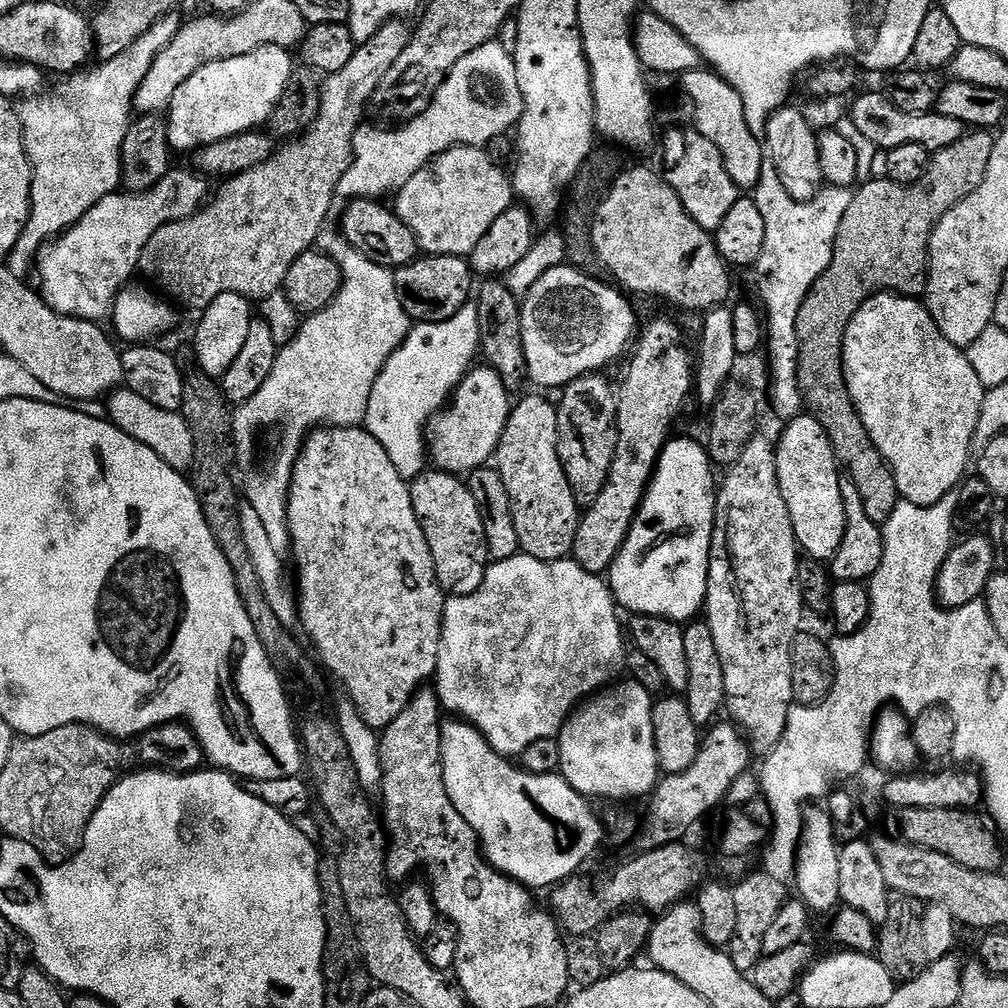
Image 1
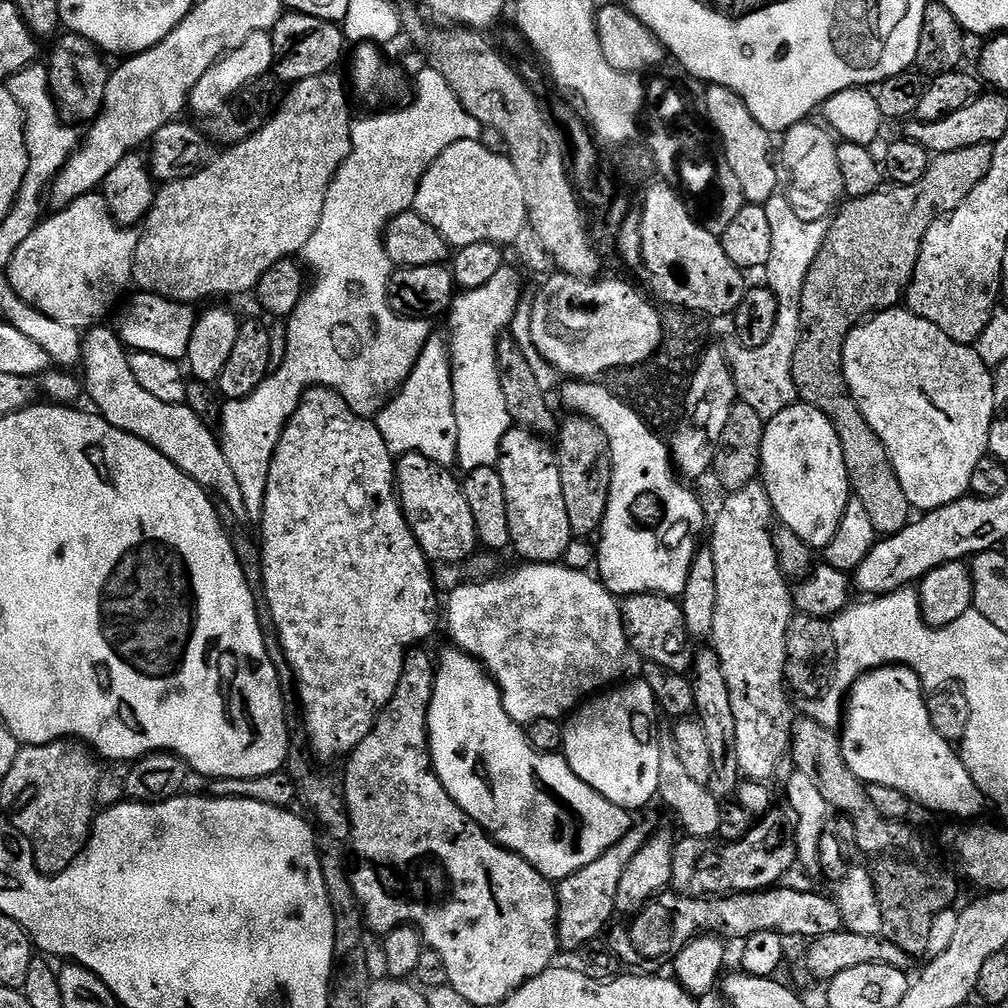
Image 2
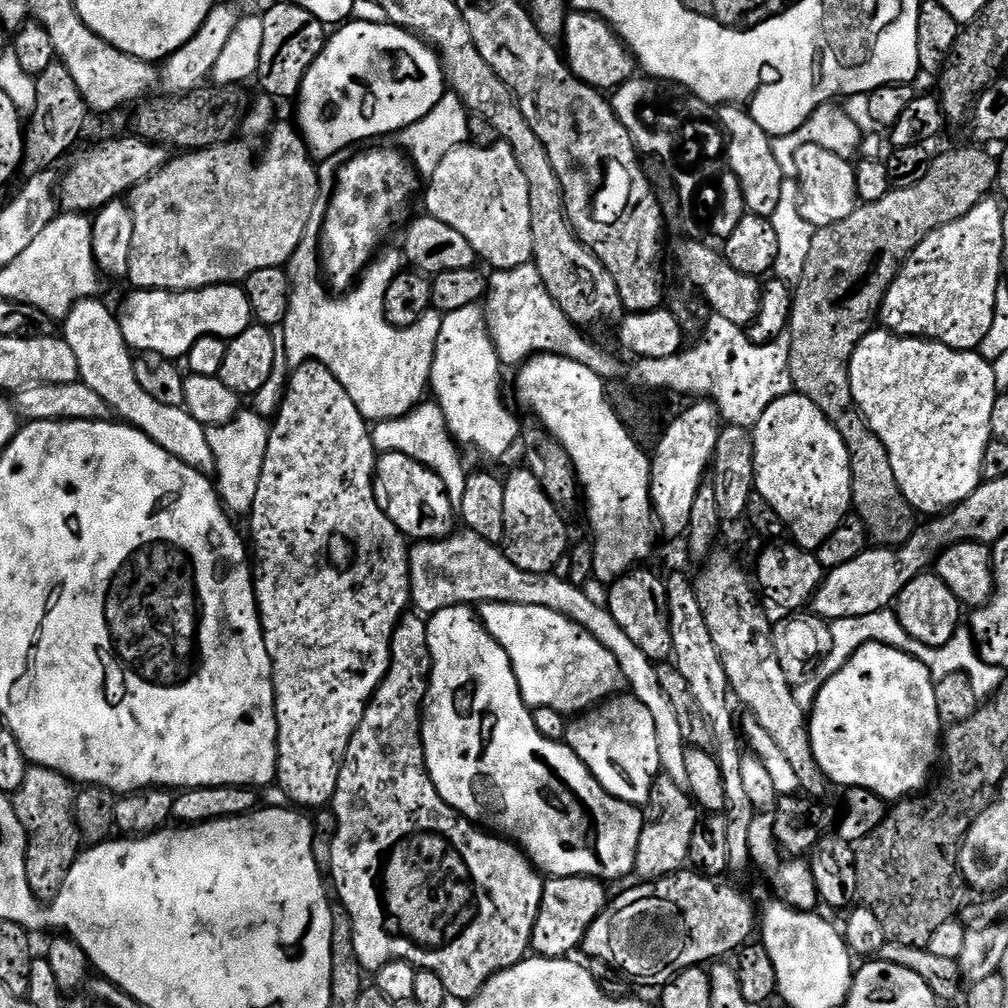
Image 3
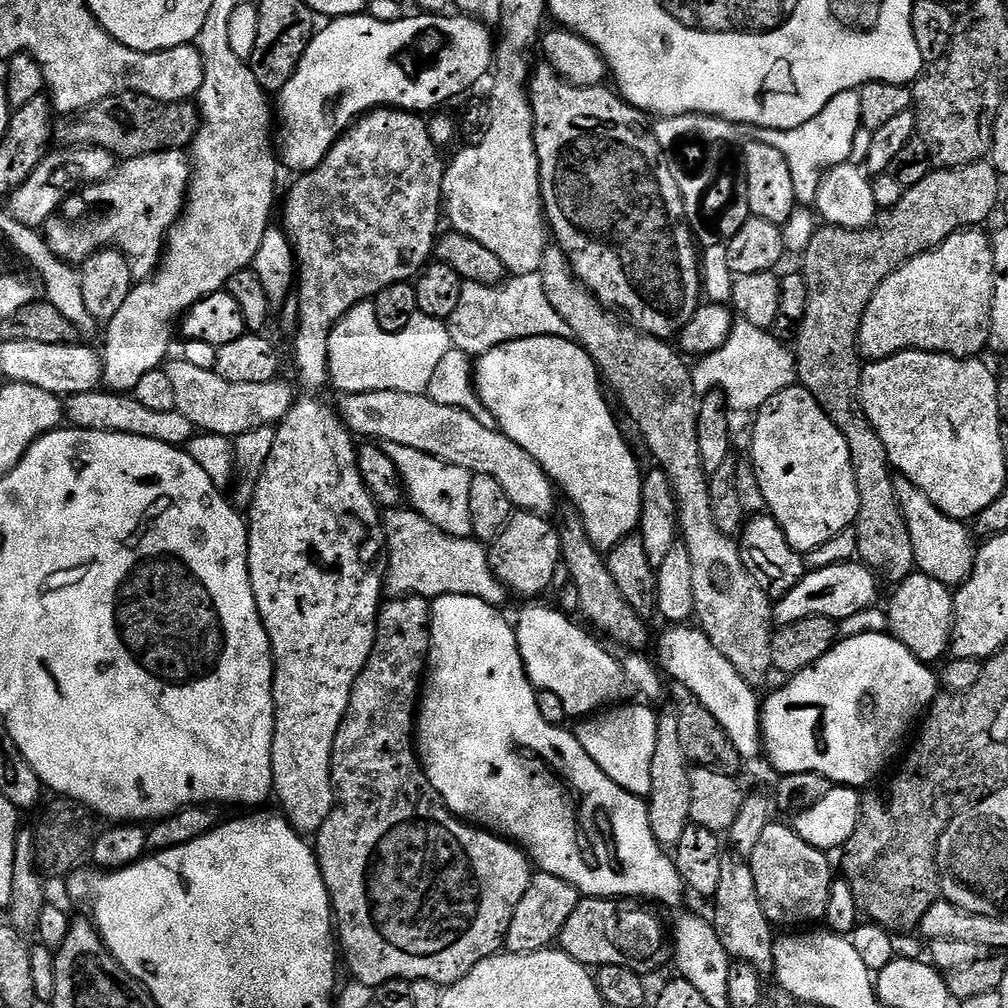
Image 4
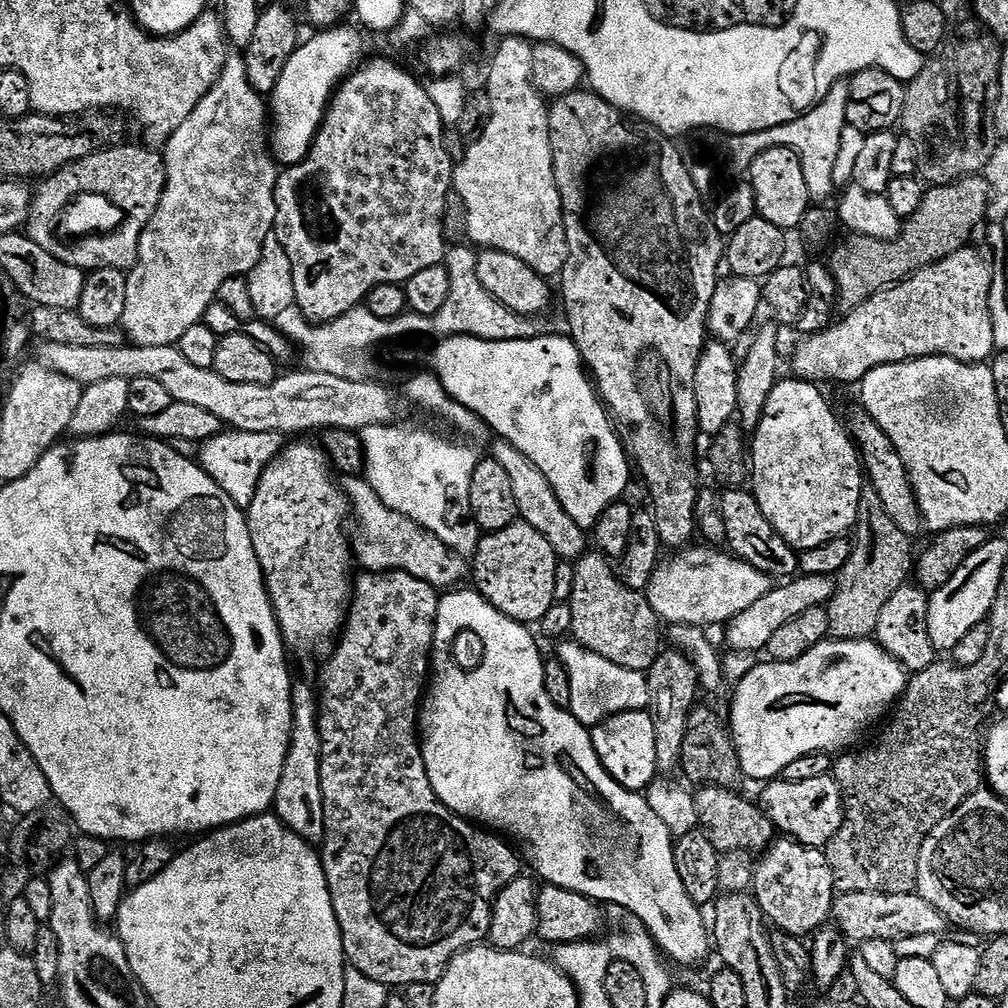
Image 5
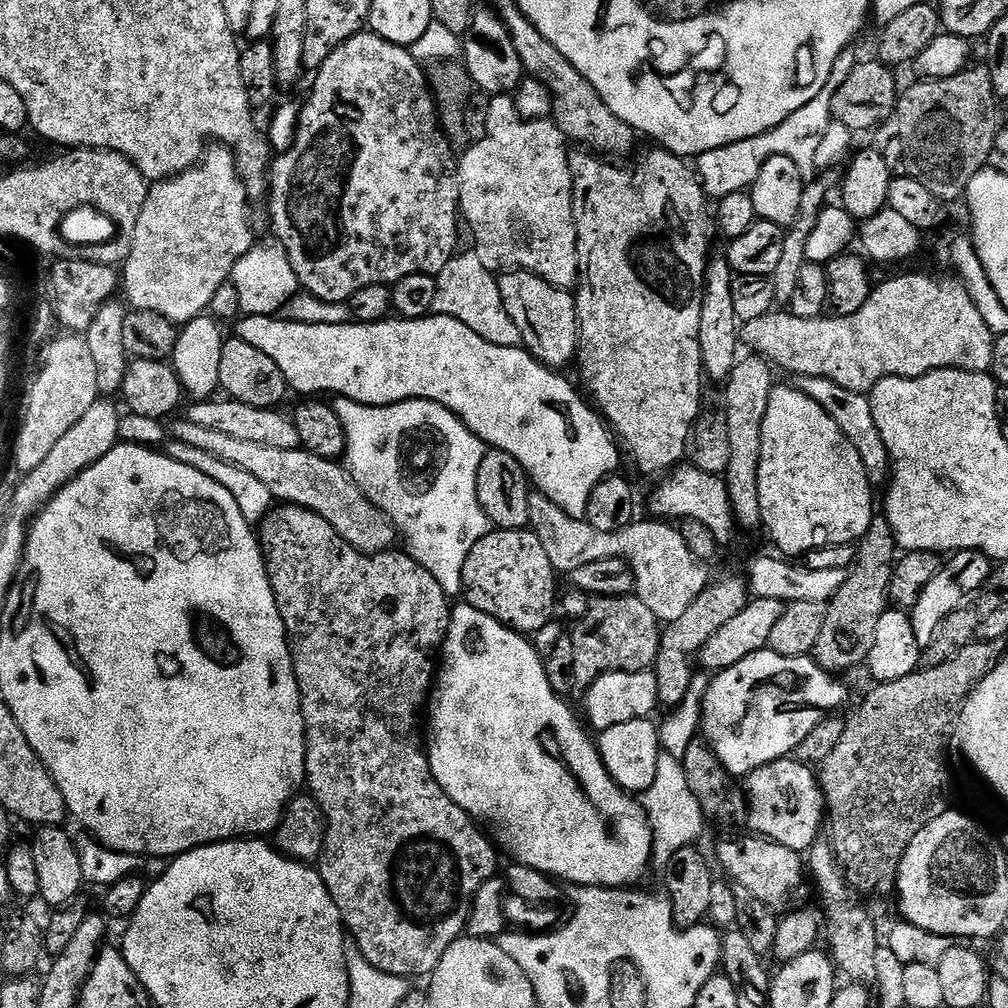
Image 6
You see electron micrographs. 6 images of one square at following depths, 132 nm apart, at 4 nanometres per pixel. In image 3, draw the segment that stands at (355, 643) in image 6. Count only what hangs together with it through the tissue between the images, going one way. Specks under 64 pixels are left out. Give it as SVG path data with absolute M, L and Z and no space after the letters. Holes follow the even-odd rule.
M420 614L401 616L392 635L392 653L390 654L388 673L384 675L384 681L376 687L372 701L366 706L362 720L358 722L358 726L350 738L350 746L343 752L340 760L340 773L330 805L330 811L336 818L336 831L332 834L332 846L327 849L326 856L328 856L329 866L332 867L330 884L334 889L335 899L344 905L346 914L350 914L350 922L354 930L354 954L358 954L361 968L375 970L391 960L405 960L413 964L417 970L422 968L434 970L434 974L438 974L442 978L442 982L446 982L446 990L453 1001L467 1002L479 992L484 982L494 973L514 966L519 960L523 960L529 955L532 931L540 909L544 880L536 865L524 855L515 843L509 842L499 835L481 830L472 821L453 810L444 801L442 794L438 794L428 773L428 767L424 761L424 743L420 740L424 695L428 692L428 674L431 670L432 659L428 645L427 619Z

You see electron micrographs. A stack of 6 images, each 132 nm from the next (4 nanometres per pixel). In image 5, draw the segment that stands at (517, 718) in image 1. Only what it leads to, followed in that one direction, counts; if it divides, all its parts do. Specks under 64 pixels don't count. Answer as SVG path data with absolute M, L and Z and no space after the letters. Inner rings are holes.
M564 642L559 646L561 648L558 659L569 674L569 709L574 719L585 728L591 730L603 720L623 712L642 712L648 708L650 686L645 673L614 666L614 662L606 662L606 658L588 652L581 644L575 642Z

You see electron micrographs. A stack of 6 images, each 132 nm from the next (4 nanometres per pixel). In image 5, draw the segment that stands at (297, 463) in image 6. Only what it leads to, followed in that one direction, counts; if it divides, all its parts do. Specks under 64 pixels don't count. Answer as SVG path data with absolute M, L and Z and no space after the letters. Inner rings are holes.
M349 476L346 480L346 495L350 505L351 515L356 516L356 533L350 536L350 548L354 560L365 572L405 572L414 578L422 578L432 588L437 590L452 590L457 587L460 579L470 572L465 557L451 552L430 530L418 526L406 514L398 514L398 510L390 510L382 498L360 476Z

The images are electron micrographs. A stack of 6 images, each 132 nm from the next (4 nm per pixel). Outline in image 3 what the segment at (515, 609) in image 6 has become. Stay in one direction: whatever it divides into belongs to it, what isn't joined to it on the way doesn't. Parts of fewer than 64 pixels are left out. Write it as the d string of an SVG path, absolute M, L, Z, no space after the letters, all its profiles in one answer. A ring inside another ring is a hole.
M519 466L504 480L506 494L506 530L504 531L503 550L518 566L518 570L530 570L530 574L552 572L558 561L569 555L568 528L565 517L554 510L554 502L546 498L538 478L526 466Z

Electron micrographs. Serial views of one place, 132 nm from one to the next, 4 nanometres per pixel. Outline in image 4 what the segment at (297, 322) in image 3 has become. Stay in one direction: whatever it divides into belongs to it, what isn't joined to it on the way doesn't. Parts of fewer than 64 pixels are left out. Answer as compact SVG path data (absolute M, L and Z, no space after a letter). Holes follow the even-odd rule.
M365 302L354 306L336 323L328 339L328 362L334 366L337 393L394 391L423 396L434 370L451 349L445 321L417 314L400 332L387 332L378 326L375 303Z

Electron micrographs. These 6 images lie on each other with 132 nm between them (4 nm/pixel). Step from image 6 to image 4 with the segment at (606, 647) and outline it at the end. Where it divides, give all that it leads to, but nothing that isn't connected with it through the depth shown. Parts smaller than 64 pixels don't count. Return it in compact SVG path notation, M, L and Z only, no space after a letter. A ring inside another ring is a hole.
M565 507L564 517L558 520L560 533L560 558L569 564L570 580L578 586L581 594L579 611L588 615L588 620L597 628L597 633L605 632L612 640L617 640L624 650L644 650L648 644L648 628L644 625L645 617L635 612L622 598L622 590L618 590L618 582L610 578L608 561L605 553L596 547L586 530L584 520L575 508Z

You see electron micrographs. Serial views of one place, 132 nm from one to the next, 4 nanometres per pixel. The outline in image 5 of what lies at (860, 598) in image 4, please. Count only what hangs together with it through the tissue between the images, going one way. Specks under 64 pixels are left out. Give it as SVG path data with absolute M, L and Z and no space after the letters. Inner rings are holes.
M797 575L781 586L773 587L771 592L766 594L766 598L758 598L750 610L742 610L734 619L729 620L726 625L728 631L728 644L736 652L760 652L763 653L768 647L770 638L774 638L774 633L786 622L798 618L798 614L806 614L806 610L823 608L832 600L832 595L836 593L836 581L831 576L806 576Z

